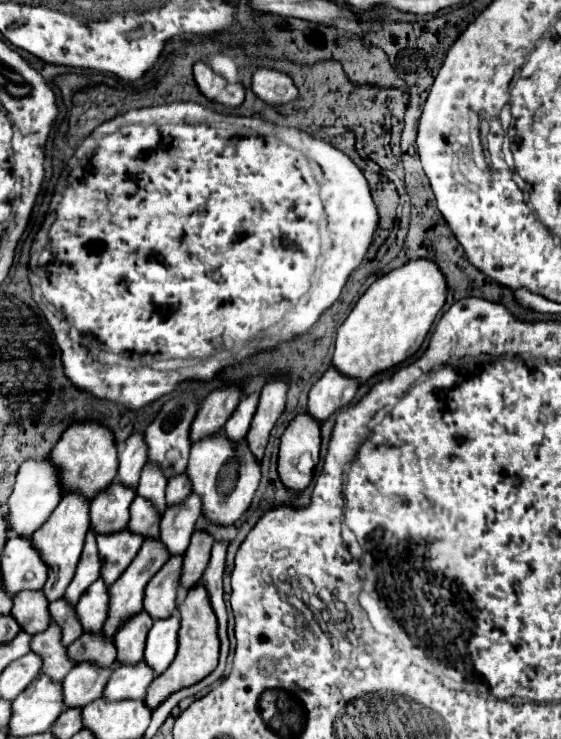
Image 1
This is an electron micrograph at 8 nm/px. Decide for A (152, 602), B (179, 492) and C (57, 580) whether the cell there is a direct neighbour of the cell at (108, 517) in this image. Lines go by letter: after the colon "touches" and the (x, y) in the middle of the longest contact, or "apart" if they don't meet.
A: apart
B: apart
C: touches (89, 514)

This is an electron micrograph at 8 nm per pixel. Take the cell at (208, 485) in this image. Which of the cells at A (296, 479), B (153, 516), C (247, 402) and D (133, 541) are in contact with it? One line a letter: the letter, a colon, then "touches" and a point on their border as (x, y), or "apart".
A: apart
B: apart
C: touches (232, 439)
D: apart

